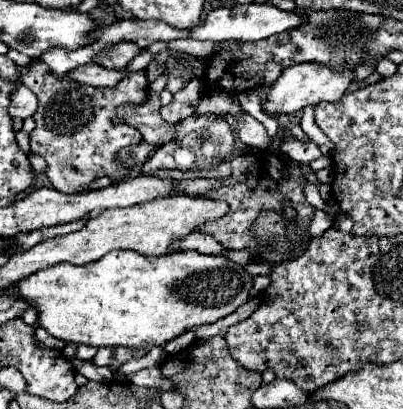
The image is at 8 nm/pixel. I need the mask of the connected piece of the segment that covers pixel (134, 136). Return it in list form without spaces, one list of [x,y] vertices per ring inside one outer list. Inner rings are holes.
[[[31,61],[29,65],[21,67],[21,83],[29,87],[39,99],[39,107],[33,115],[37,125],[31,131],[31,151],[45,157],[45,175],[57,191],[85,191],[87,185],[101,175],[107,175],[111,181],[121,181],[129,177],[131,169],[123,165],[117,155],[123,147],[137,145],[139,133],[125,123],[111,127],[111,119],[117,105],[129,101],[145,101],[149,93],[145,71],[129,73],[129,77],[125,77],[115,87],[91,87],[77,83],[67,75],[55,77],[43,61]]]

